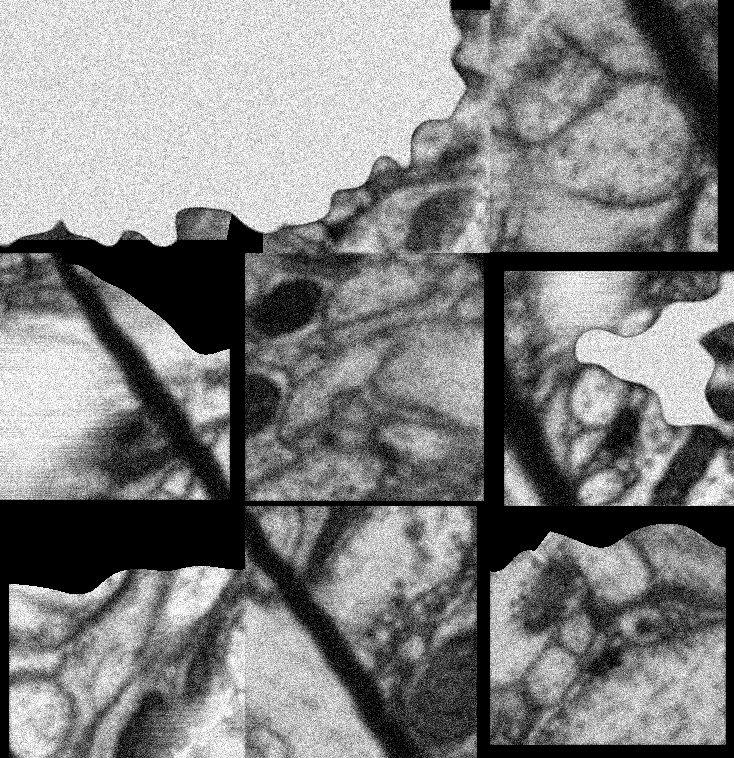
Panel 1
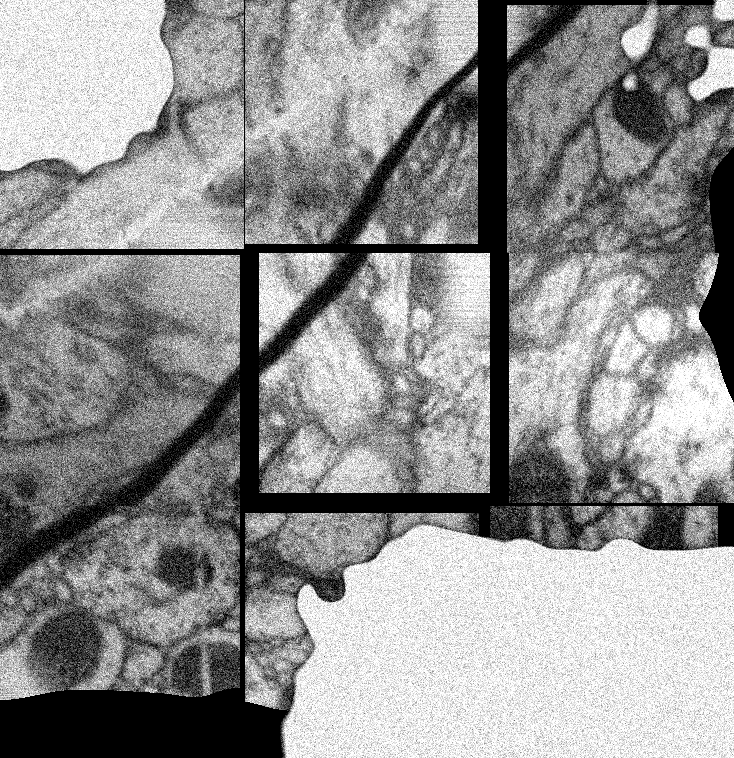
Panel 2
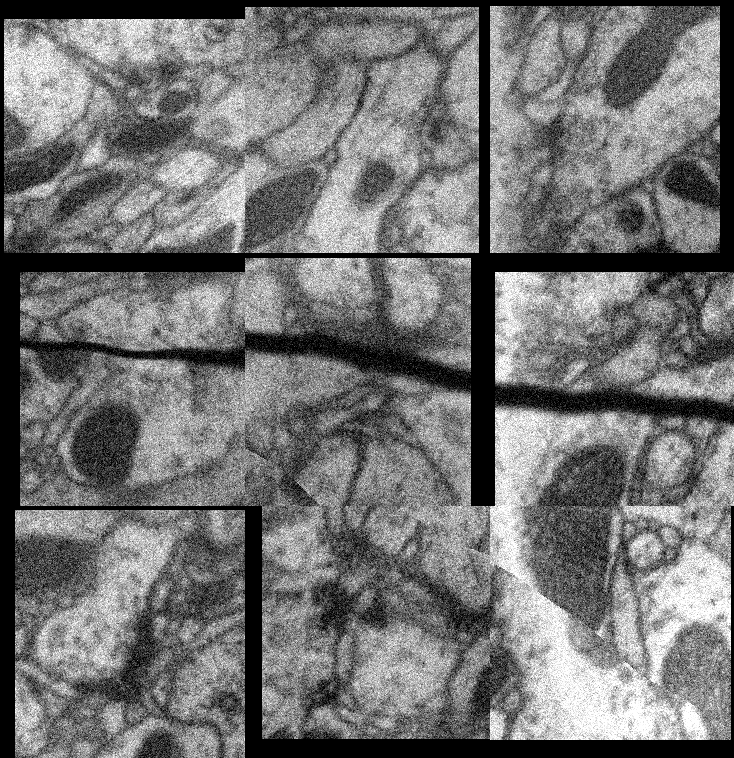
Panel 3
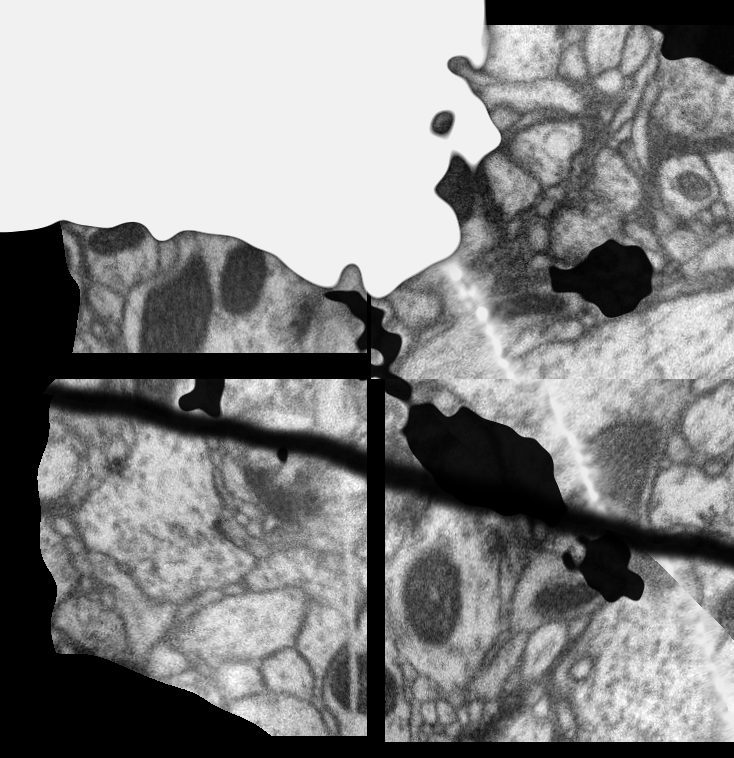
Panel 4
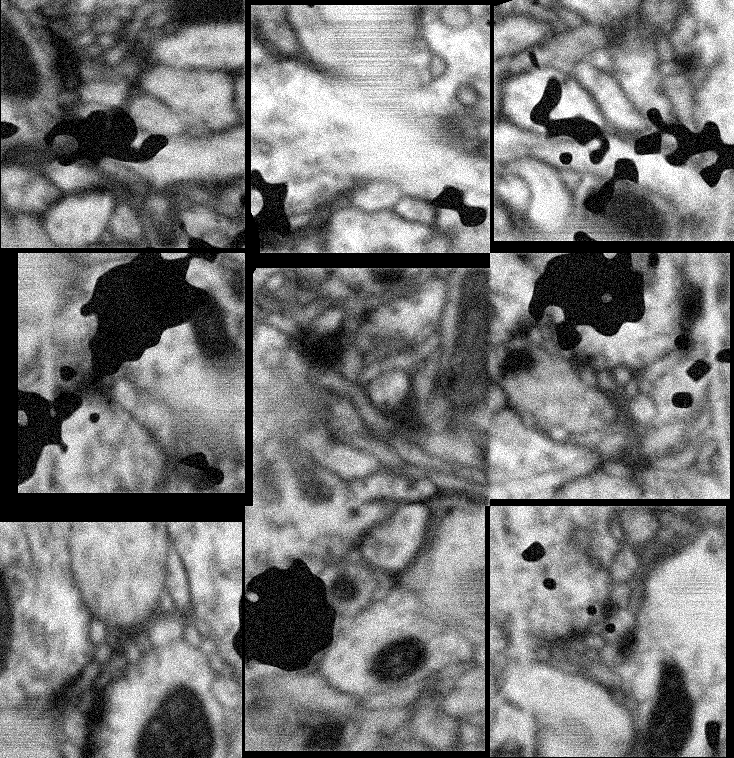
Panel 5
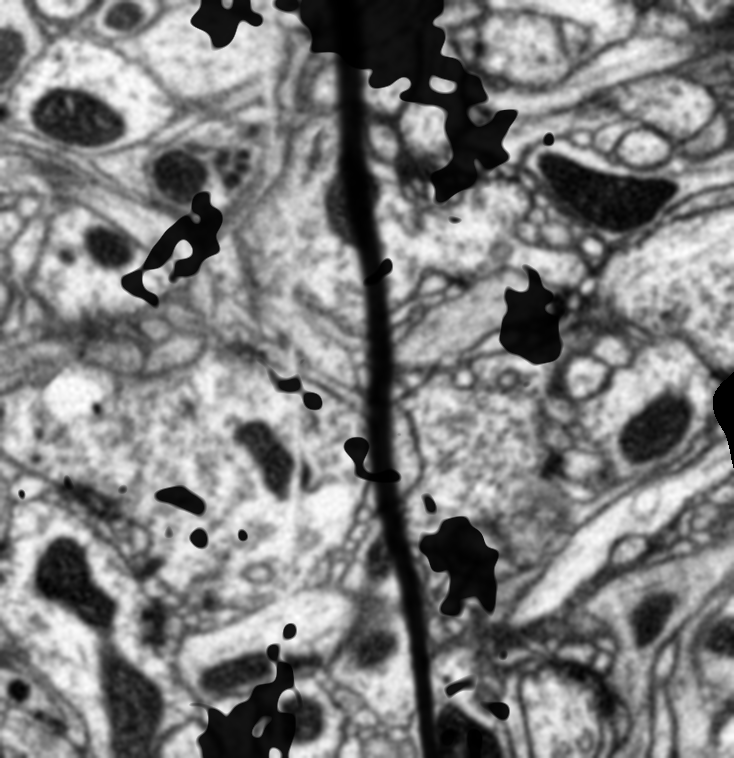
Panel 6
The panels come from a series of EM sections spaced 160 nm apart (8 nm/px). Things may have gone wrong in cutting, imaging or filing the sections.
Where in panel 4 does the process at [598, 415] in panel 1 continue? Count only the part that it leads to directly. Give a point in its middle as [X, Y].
[718, 424]

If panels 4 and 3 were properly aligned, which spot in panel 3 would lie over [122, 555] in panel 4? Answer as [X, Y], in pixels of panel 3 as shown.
[68, 689]

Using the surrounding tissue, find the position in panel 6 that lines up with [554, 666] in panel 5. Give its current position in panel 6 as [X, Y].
[245, 619]

